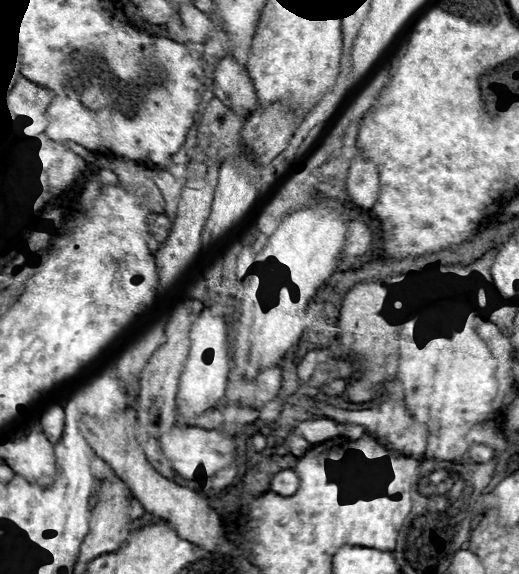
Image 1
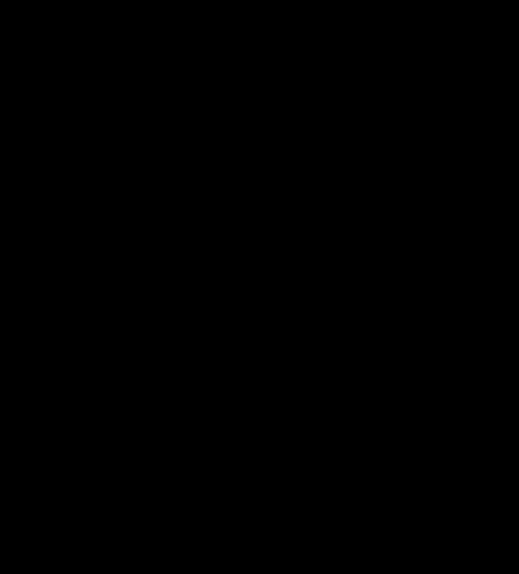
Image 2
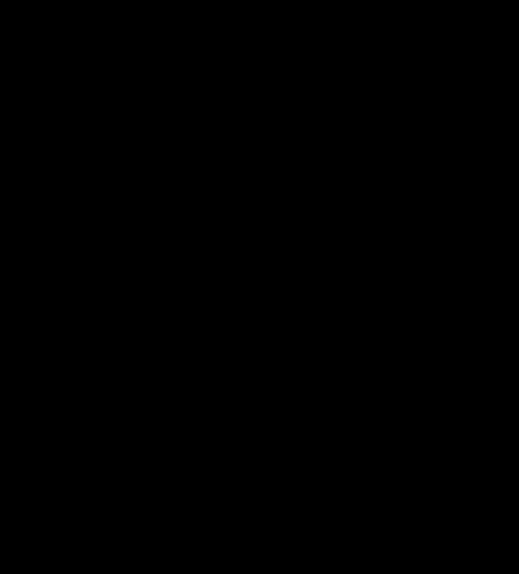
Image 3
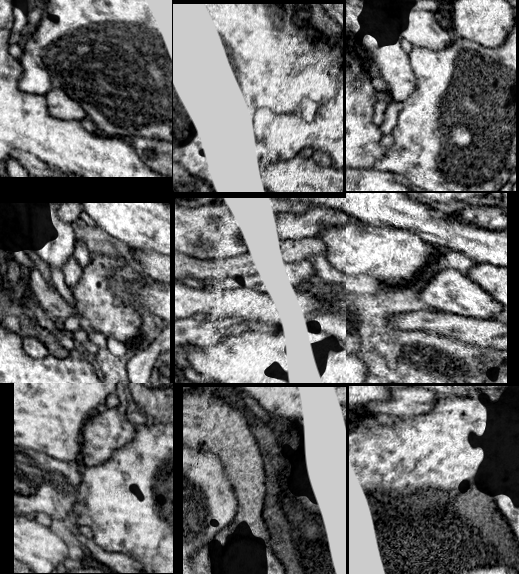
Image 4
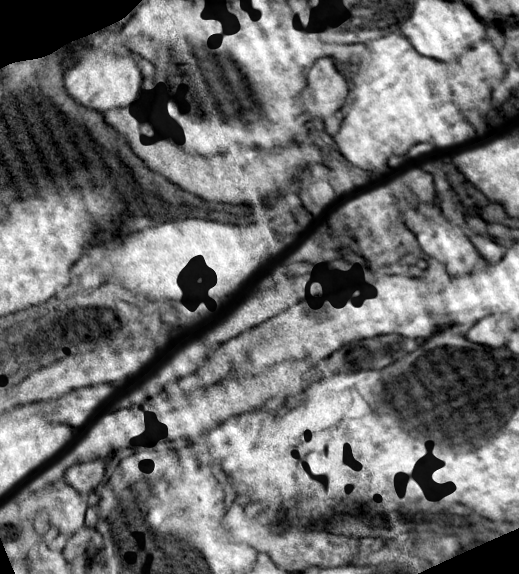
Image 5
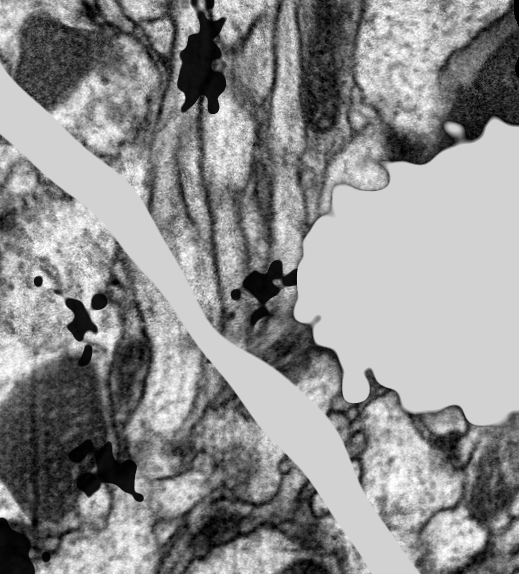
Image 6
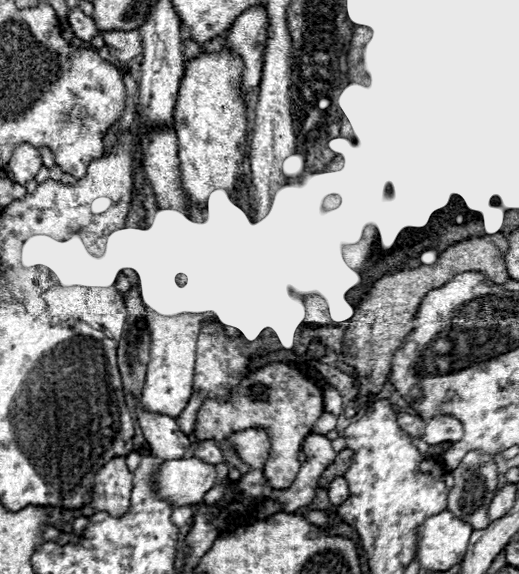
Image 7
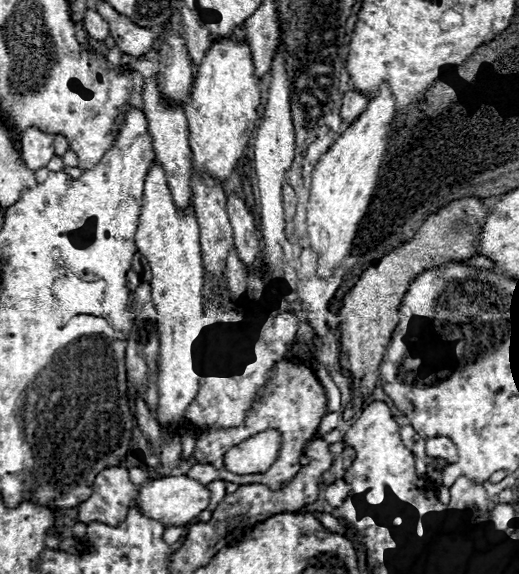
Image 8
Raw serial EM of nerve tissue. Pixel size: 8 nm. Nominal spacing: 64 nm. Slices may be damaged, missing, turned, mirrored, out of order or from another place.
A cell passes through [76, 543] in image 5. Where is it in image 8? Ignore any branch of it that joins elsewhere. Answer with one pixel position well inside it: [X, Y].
[95, 25]

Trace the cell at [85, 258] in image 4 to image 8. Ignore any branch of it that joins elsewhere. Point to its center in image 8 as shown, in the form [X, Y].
[204, 474]

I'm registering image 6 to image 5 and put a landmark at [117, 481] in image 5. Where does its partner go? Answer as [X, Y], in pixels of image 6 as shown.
[145, 62]

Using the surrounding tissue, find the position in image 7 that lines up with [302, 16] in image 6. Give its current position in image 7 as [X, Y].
[293, 13]

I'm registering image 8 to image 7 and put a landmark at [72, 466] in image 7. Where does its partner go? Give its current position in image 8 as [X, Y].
[73, 467]

